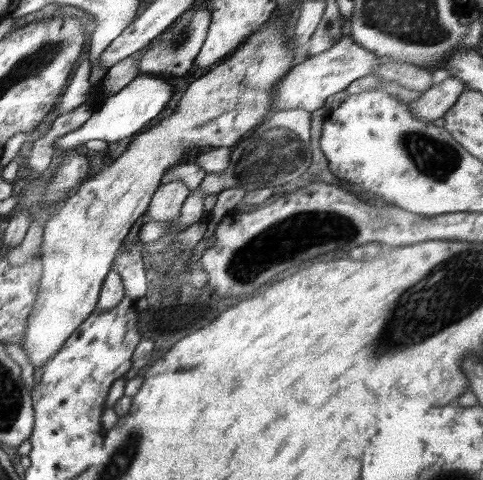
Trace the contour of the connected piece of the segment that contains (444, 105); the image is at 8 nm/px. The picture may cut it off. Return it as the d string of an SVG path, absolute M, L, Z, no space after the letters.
M450 75L442 83L432 85L418 96L418 100L408 103L412 109L412 115L424 119L424 121L433 121L442 118L449 108L456 104L458 96L462 94L465 83L459 78Z

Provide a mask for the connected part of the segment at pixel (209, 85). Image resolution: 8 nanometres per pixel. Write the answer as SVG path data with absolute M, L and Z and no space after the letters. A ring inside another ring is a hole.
M280 18L270 21L277 22L261 27L254 34L246 36L230 58L191 82L170 116L162 119L150 130L139 132L140 136L134 138L124 152L117 154L117 159L112 165L82 182L76 192L55 209L54 215L42 231L43 241L40 252L42 277L22 337L24 340L22 350L28 355L28 362L32 364L34 371L46 367L62 344L70 338L71 333L96 309L100 289L110 272L122 241L128 236L128 231L134 222L147 212L152 194L162 184L161 178L164 177L166 170L180 164L180 159L186 154L190 156L192 150L204 151L207 146L233 147L246 132L262 124L262 121L272 114L270 105L272 105L274 85L288 74L296 62L292 60L294 50L287 44L289 39L285 35L285 29L282 28L284 22L281 22Z

